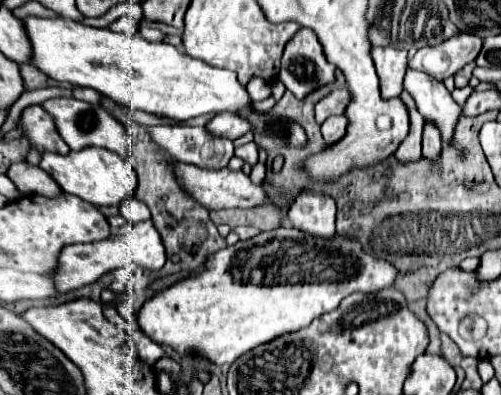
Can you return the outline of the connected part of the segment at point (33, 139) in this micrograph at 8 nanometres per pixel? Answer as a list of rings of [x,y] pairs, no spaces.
[[[29,106],[23,110],[23,126],[25,136],[31,142],[31,148],[37,152],[57,152],[67,154],[69,146],[63,142],[59,132],[55,130],[55,120],[41,108],[41,106]]]

